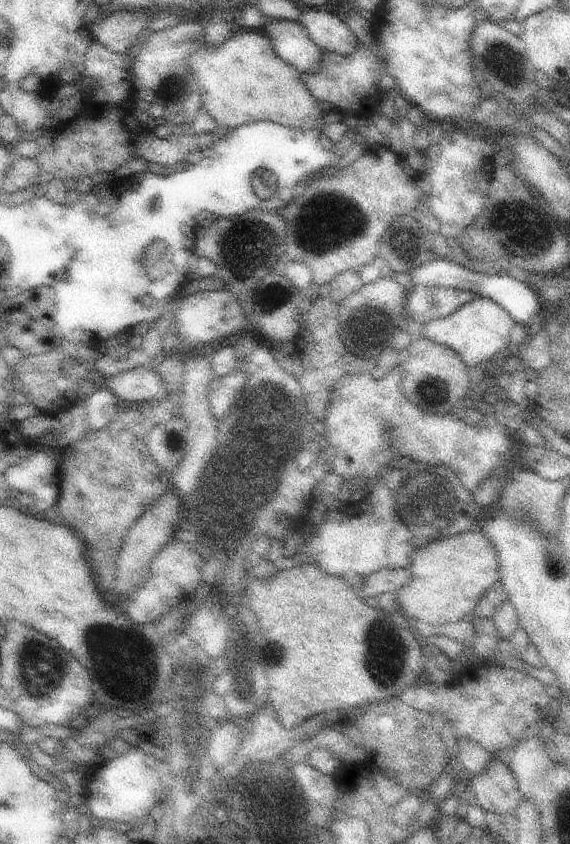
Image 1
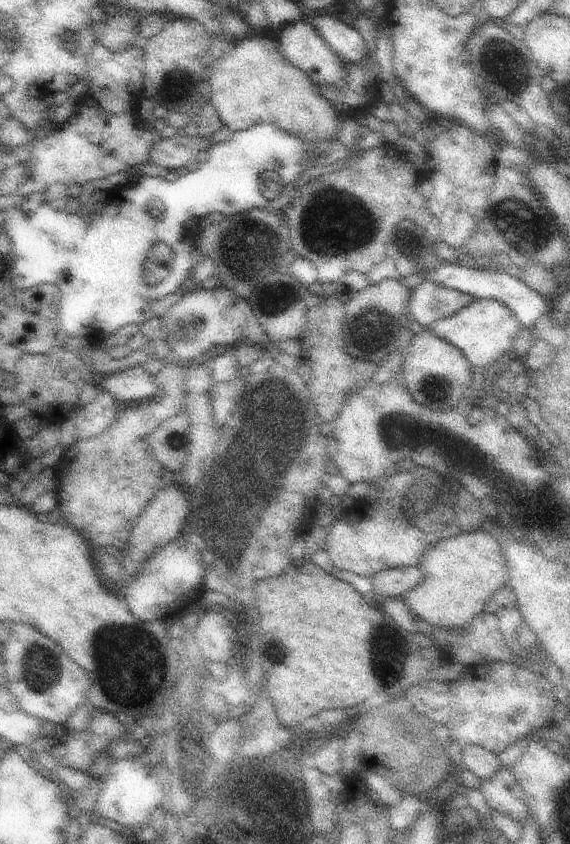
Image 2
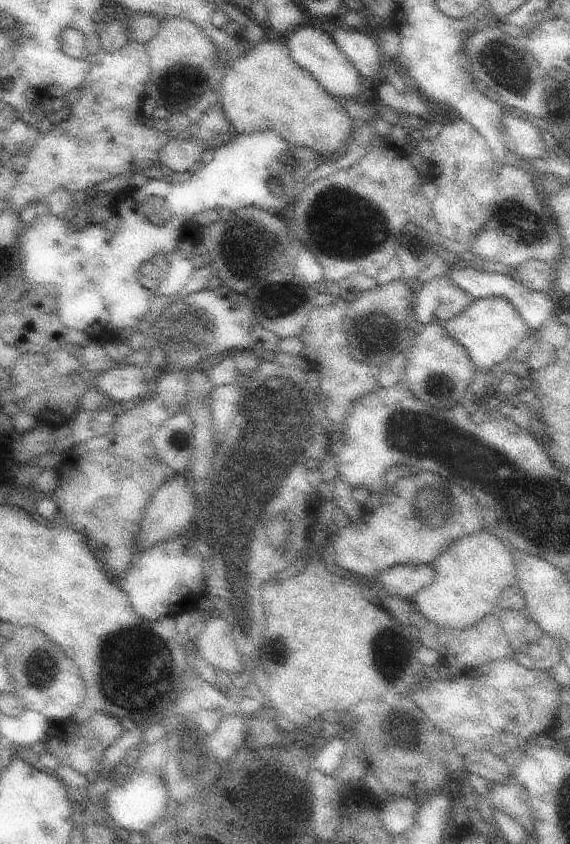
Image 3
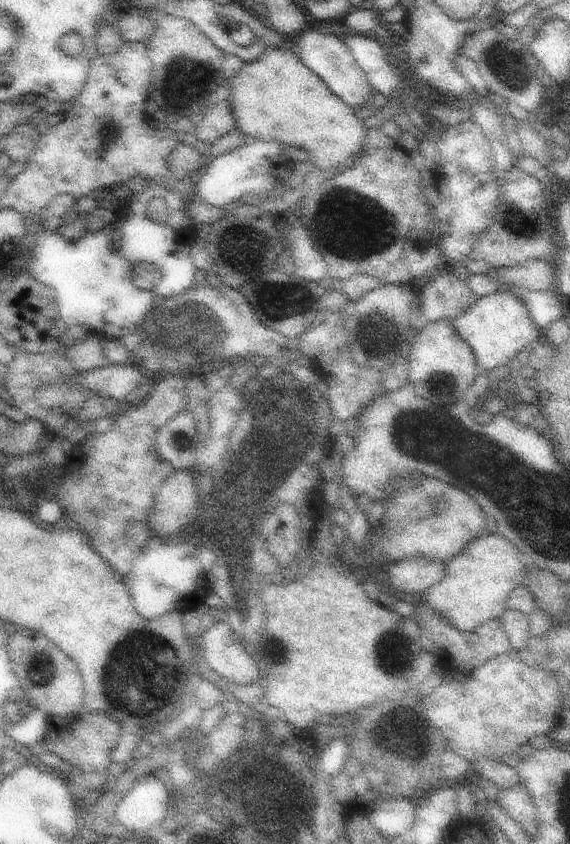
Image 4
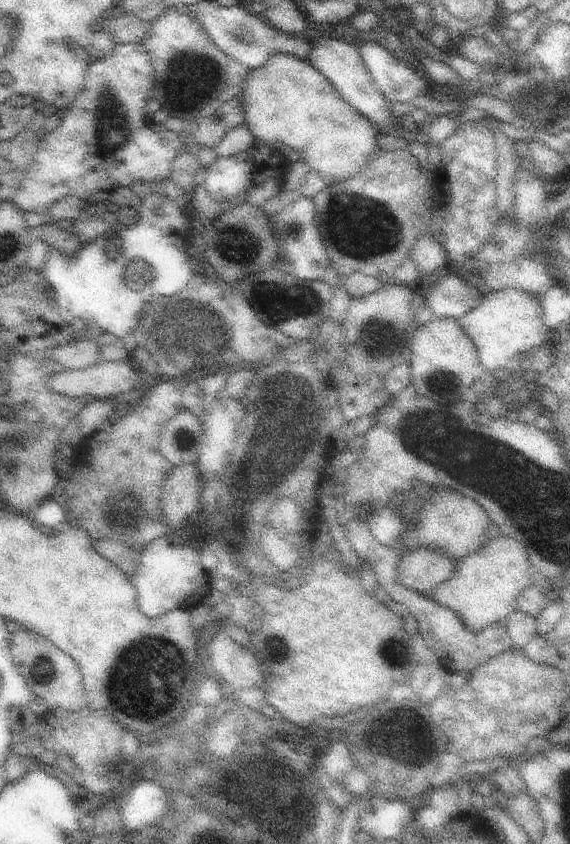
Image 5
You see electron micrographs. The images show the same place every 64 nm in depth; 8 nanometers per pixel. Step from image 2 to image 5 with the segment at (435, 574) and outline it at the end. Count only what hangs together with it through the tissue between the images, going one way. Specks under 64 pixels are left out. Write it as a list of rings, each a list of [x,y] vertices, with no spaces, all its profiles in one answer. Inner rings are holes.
[[[507,536],[485,542],[475,554],[457,560],[457,572],[443,584],[439,584],[431,598],[445,608],[457,612],[459,620],[473,632],[481,632],[487,626],[505,622],[511,614],[519,610],[517,596],[531,588],[531,564],[527,560],[527,550],[521,542]]]

